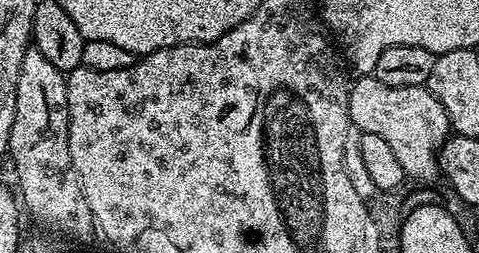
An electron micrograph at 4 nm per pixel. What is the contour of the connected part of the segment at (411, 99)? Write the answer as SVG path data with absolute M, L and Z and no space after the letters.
M372 75L359 76L356 83L353 82L349 95L349 117L351 124L358 131L378 135L387 140L388 147L396 154L396 160L400 167L404 167L407 178L414 181L430 181L440 173L440 158L442 149L446 146L446 138L451 136L450 120L436 95L425 85L416 87L388 87L386 83L380 82Z

